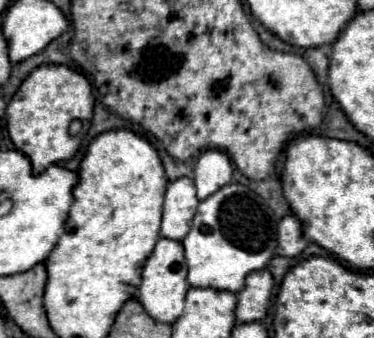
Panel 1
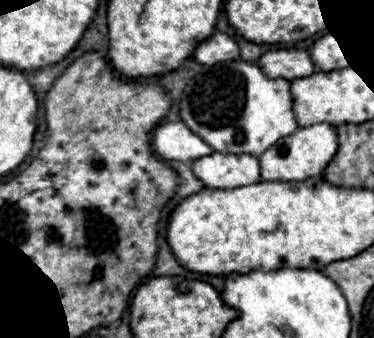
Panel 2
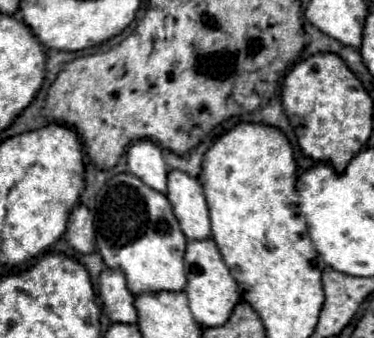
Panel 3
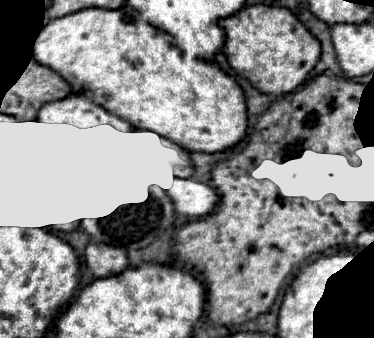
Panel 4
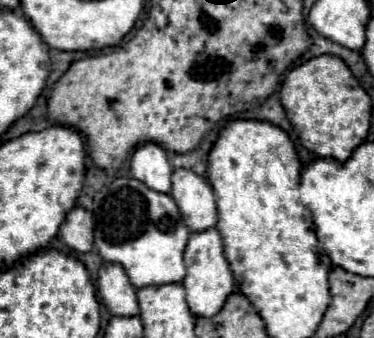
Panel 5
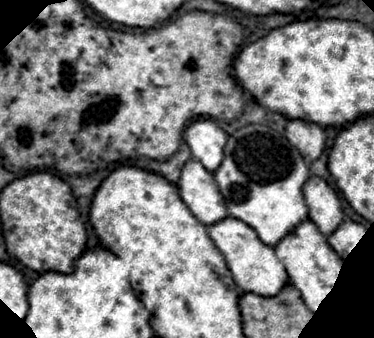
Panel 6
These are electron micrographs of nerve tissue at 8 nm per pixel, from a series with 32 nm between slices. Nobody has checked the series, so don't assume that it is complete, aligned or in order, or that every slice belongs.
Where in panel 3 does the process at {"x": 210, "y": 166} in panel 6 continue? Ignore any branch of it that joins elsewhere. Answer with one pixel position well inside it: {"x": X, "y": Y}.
{"x": 143, "y": 161}

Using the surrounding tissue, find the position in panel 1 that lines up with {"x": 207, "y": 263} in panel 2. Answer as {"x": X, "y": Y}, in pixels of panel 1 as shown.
{"x": 94, "y": 159}

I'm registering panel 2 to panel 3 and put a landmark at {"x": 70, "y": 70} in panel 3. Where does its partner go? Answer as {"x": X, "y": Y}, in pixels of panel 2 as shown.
{"x": 55, "y": 92}

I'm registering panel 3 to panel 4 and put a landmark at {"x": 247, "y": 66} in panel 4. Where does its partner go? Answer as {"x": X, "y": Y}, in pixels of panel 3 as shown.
{"x": 307, "y": 131}

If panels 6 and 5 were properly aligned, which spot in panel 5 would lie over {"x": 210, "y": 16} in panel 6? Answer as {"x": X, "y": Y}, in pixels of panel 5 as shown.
{"x": 64, "y": 79}

